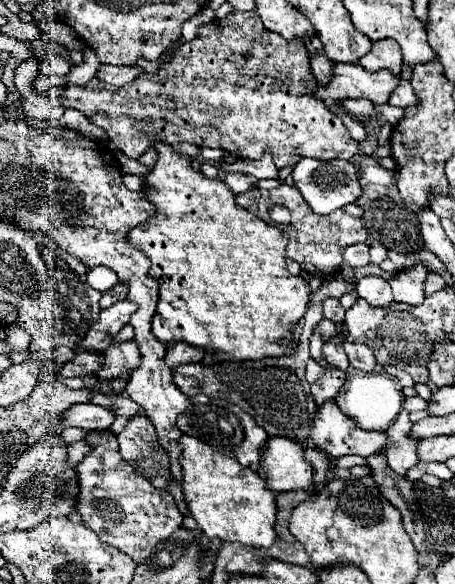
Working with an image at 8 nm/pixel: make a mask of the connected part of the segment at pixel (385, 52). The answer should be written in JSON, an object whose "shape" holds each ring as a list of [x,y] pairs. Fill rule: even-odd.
{"shape":[[[376,40],[372,44],[372,50],[360,58],[358,64],[366,70],[390,70],[398,76],[402,68],[402,52],[394,40]]]}

